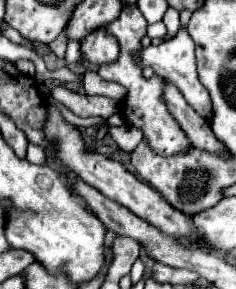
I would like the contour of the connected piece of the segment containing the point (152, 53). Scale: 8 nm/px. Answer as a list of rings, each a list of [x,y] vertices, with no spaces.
[[[179,28],[177,36],[161,42],[161,44],[153,44],[149,48],[143,48],[141,54],[143,66],[153,66],[155,72],[163,78],[167,78],[171,84],[175,84],[179,88],[179,92],[183,92],[183,98],[195,108],[195,112],[199,112],[199,116],[203,116],[203,120],[207,120],[211,124],[213,120],[213,108],[211,108],[211,96],[207,92],[207,88],[203,88],[203,84],[197,78],[197,66],[195,66],[195,46],[191,36],[187,34],[185,28]]]

